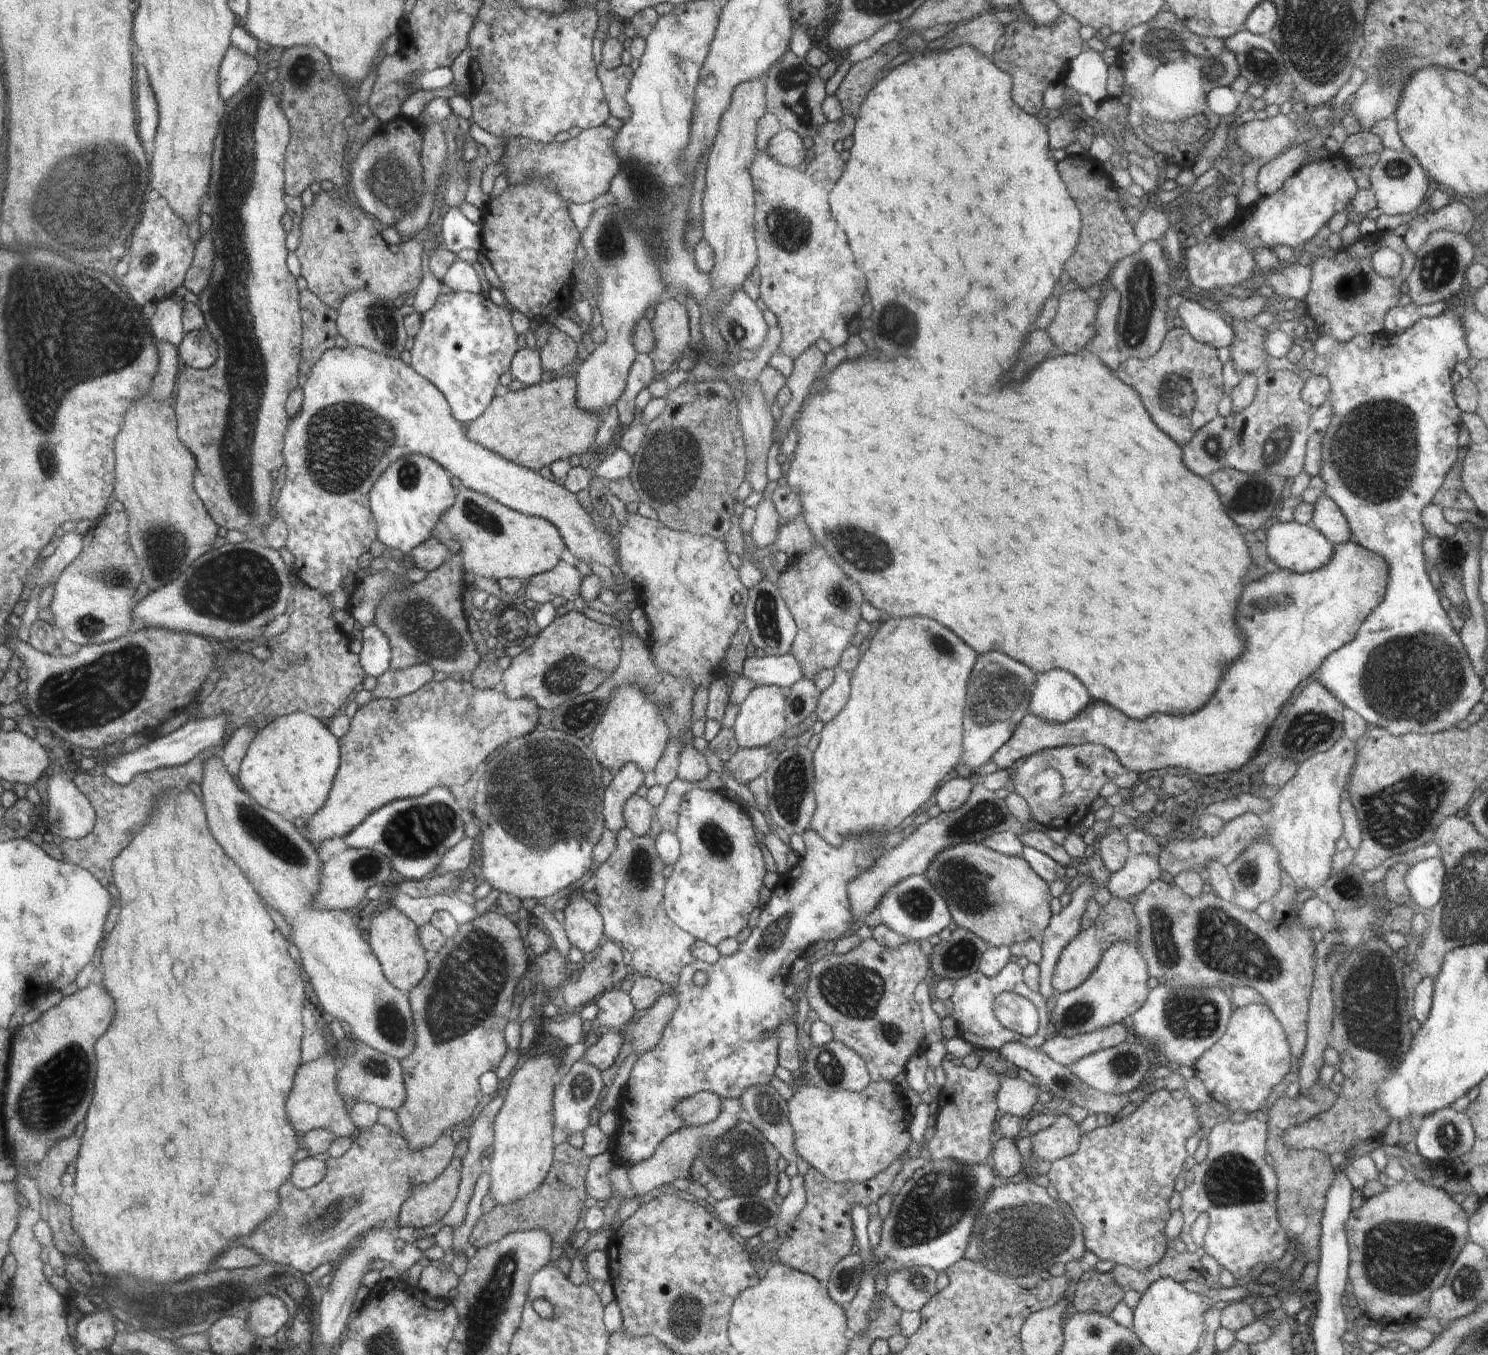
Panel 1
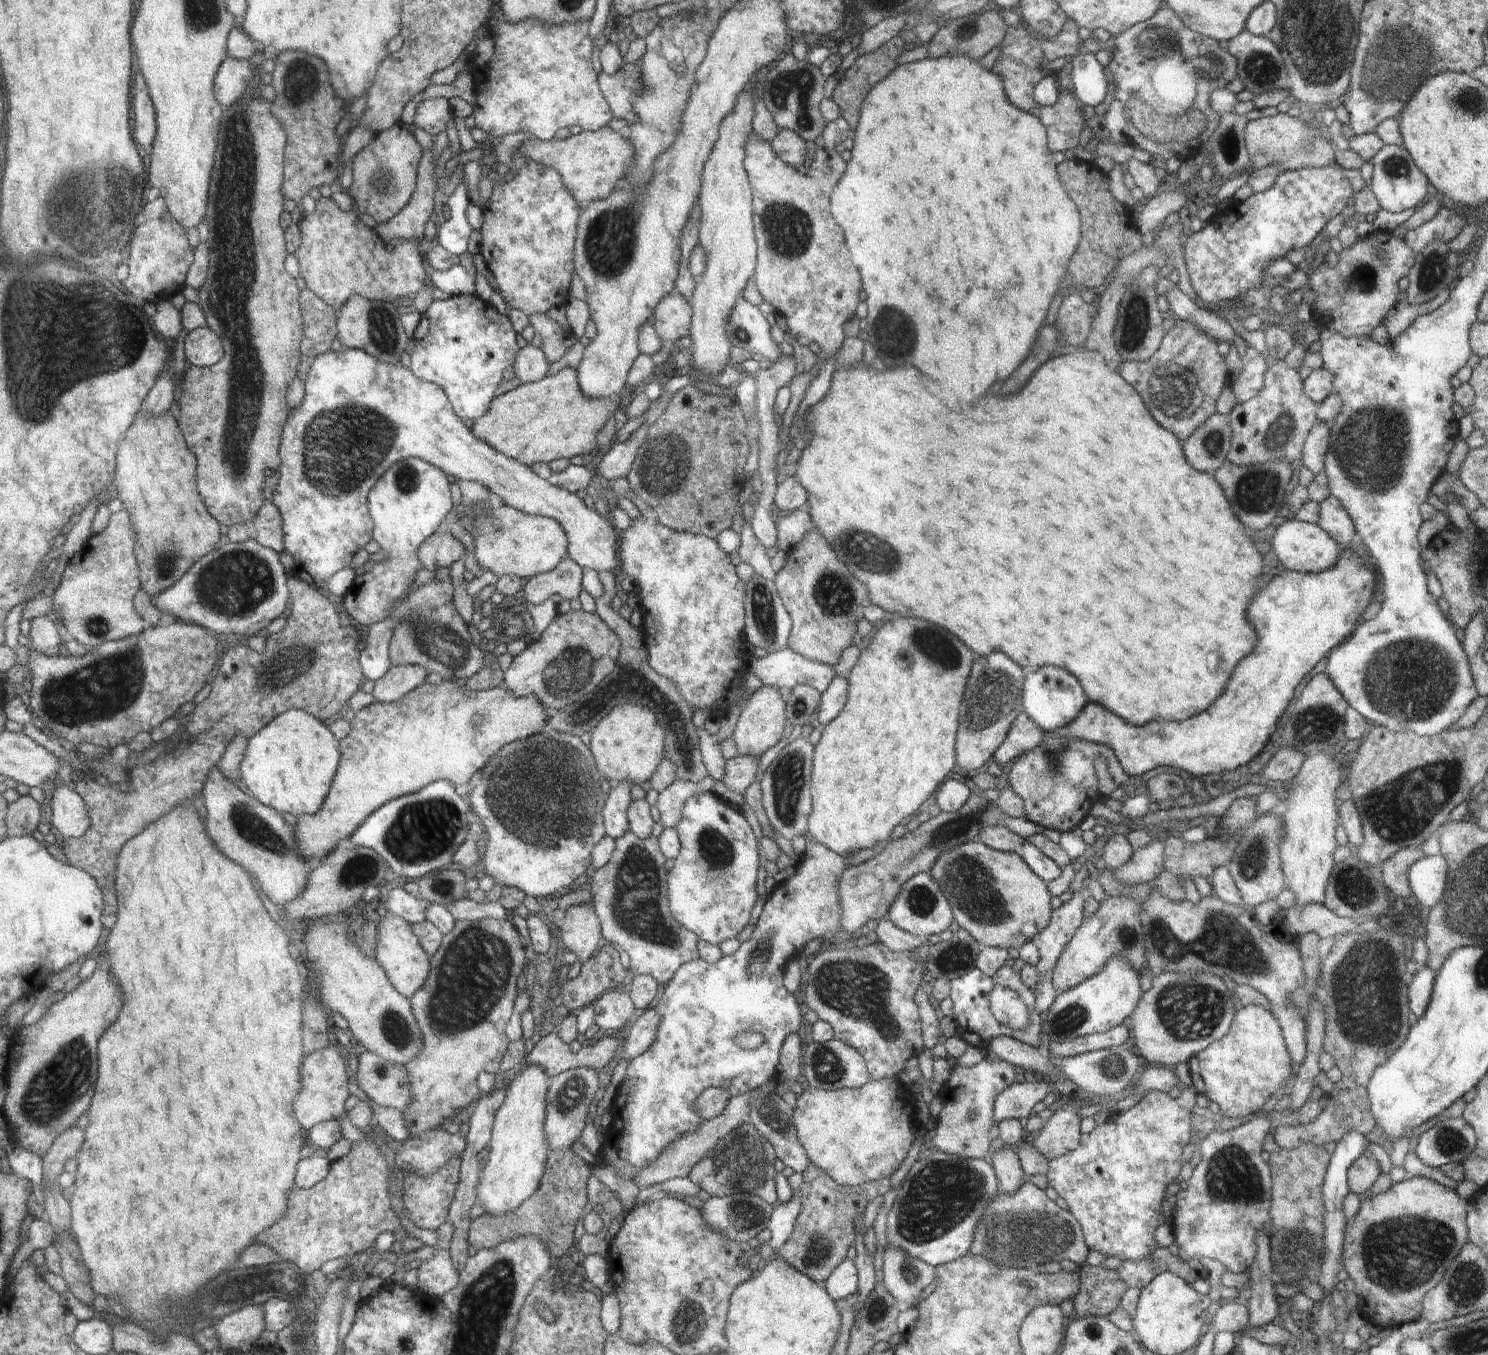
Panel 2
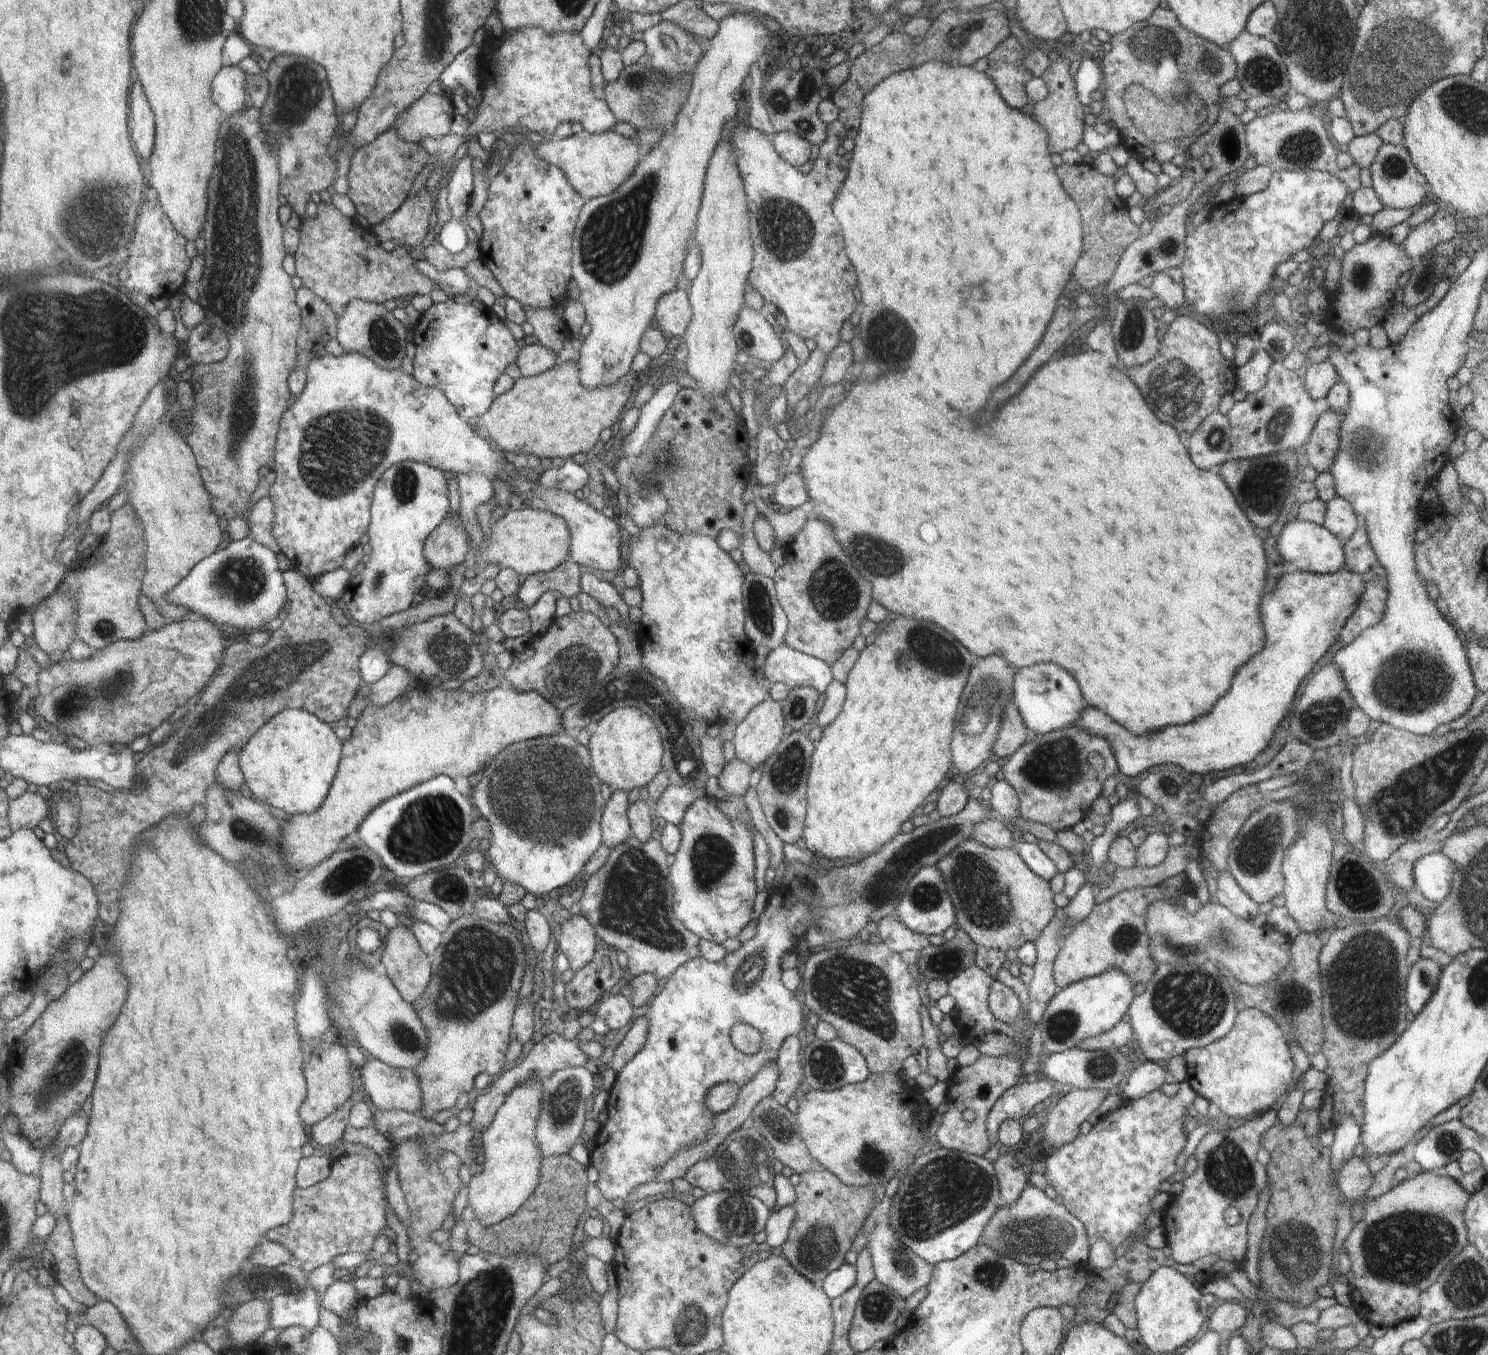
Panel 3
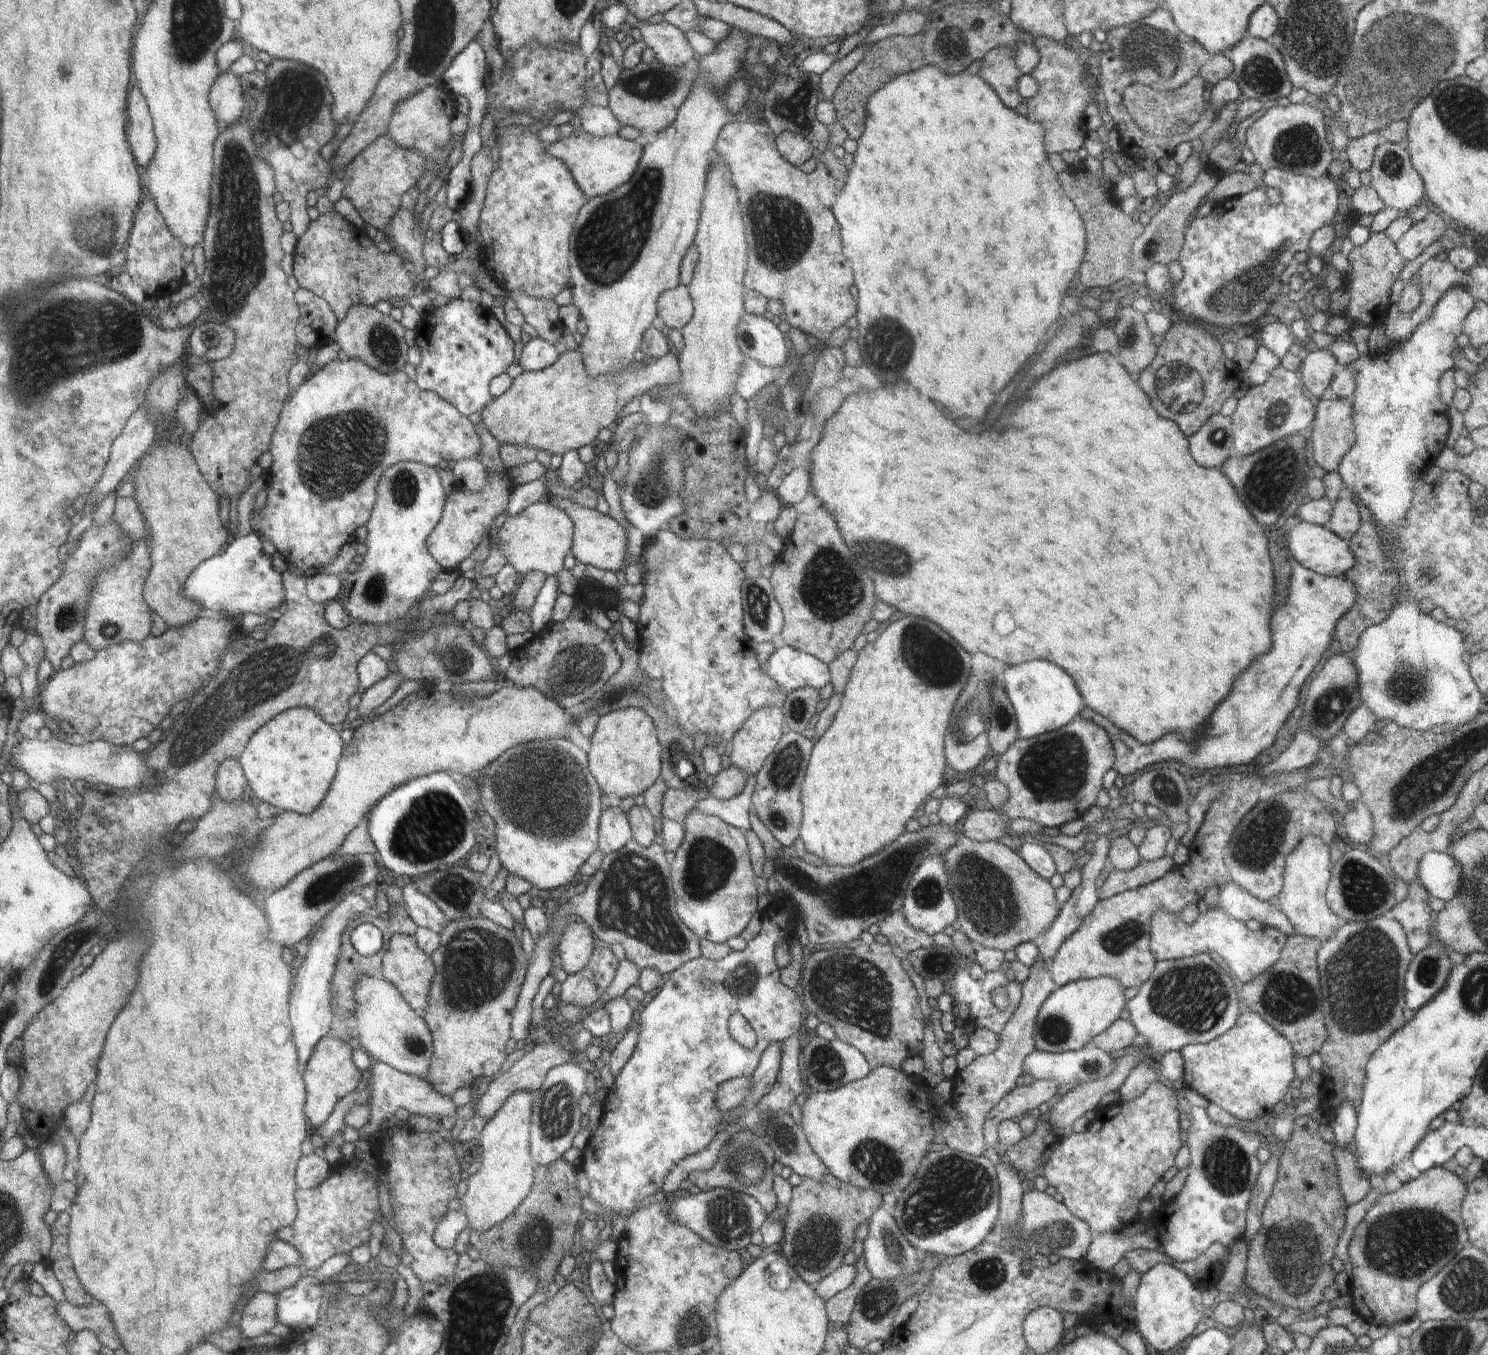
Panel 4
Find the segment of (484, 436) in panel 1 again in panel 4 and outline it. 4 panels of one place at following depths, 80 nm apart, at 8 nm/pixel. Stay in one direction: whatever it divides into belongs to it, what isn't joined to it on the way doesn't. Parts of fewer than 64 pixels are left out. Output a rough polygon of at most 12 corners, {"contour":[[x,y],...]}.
{"contour":[[670,351],[594,378],[581,352],[483,408],[500,445],[593,446],[632,399],[679,383]]}

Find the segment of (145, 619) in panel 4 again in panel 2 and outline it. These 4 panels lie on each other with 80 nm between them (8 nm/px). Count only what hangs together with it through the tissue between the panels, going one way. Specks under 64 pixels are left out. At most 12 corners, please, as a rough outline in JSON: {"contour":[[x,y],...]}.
{"contour":[[124,508],[66,563],[54,606],[89,649],[146,630]]}

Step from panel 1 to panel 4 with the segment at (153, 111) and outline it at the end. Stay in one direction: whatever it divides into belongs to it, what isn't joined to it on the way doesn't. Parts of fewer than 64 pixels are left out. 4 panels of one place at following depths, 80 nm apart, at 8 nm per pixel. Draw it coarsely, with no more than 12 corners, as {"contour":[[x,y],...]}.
{"contour":[[144,92],[130,98],[130,144],[138,164],[150,166],[158,150],[154,118]]}

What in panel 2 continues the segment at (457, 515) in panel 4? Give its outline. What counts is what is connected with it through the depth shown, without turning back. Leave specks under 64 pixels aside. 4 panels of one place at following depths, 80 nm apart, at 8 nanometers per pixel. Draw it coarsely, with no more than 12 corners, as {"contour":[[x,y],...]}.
{"contour":[[436,532],[422,545],[423,568],[434,573],[462,556],[450,532]]}

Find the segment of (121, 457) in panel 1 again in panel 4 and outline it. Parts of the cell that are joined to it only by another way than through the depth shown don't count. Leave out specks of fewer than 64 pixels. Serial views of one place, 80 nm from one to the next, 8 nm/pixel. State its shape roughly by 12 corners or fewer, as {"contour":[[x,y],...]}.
{"contour":[[182,442],[146,455],[134,497],[152,532],[145,599],[172,629],[184,586],[228,532]]}

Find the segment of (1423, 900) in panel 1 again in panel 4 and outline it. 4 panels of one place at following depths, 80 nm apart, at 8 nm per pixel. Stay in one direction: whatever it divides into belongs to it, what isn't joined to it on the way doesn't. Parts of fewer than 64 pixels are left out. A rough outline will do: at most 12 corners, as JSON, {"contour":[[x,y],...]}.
{"contour":[[1430,851],[1418,865],[1429,896],[1456,896],[1462,865],[1448,853]]}

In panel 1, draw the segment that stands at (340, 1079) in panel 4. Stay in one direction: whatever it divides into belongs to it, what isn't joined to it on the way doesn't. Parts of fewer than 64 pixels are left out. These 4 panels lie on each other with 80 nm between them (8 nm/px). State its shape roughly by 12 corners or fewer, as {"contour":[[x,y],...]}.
{"contour":[[333,1049],[300,1068],[287,1120],[352,1137]]}

